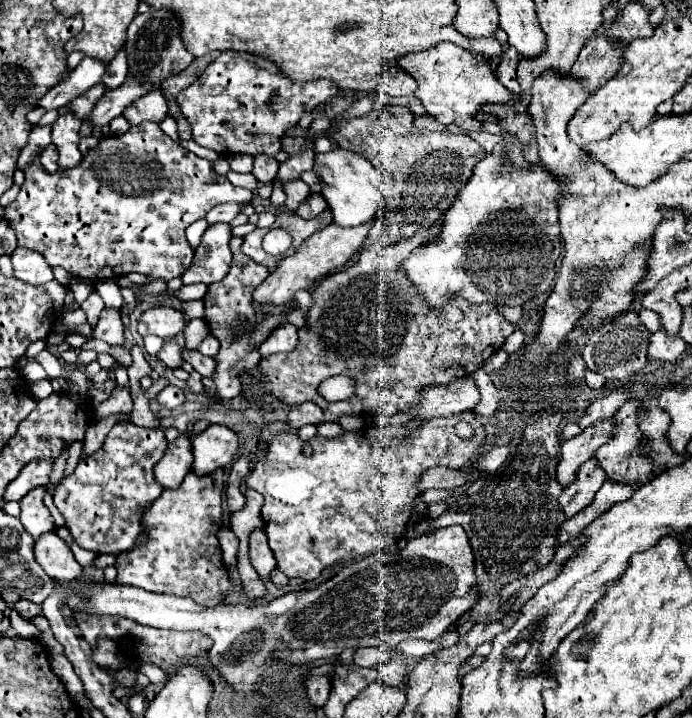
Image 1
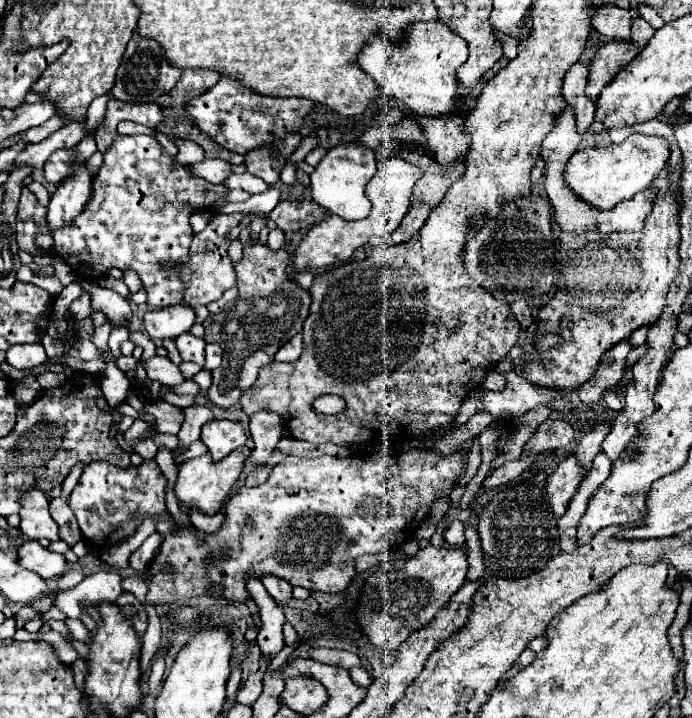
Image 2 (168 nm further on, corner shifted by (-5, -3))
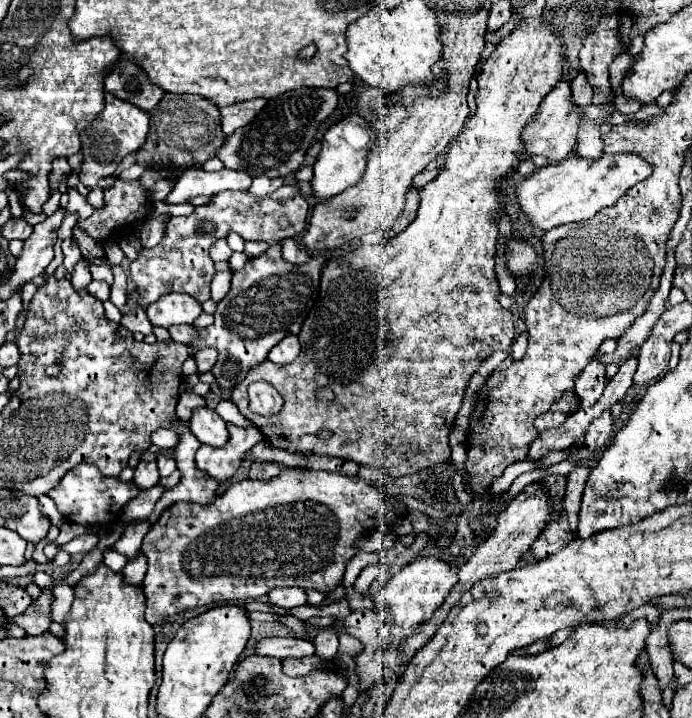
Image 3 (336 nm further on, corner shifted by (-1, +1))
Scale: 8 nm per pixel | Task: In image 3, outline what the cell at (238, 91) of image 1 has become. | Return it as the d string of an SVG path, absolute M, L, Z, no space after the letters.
M251 99L251 101L243 101L243 103L219 107L223 133L225 133L225 135L231 135L231 133L235 133L239 127L249 125L249 123L261 113L261 109L263 109L265 105L267 105L267 99Z

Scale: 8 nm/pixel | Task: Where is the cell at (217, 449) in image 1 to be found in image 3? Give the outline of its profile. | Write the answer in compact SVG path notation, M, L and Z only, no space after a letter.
M201 407L193 413L189 421L189 429L201 443L211 447L223 447L229 437L227 423L213 409L207 407Z

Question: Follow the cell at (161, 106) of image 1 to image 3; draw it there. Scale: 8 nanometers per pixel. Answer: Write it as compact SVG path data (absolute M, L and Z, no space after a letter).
M105 93L105 109L93 119L93 123L81 133L81 149L83 149L83 165L81 165L81 183L89 189L97 187L101 177L113 175L117 171L119 161L139 149L145 143L149 131L149 113L123 101L117 99L111 93Z

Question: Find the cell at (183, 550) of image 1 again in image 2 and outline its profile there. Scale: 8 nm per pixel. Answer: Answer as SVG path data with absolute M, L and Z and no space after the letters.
M245 447L235 449L233 453L229 453L221 461L213 461L213 457L209 453L205 453L203 457L197 457L197 459L183 463L179 467L179 477L177 477L177 485L175 485L175 493L177 493L179 503L187 505L189 509L195 507L195 509L199 509L207 515L217 513L223 507L223 501L229 497L231 487L235 485L235 481L239 479L241 471L243 471L243 465L245 465L245 459L247 459L247 455L241 453L243 449Z

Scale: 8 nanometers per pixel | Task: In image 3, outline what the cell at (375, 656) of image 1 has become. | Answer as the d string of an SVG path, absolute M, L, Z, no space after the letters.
M265 637L257 643L257 655L267 655L267 657L307 657L315 655L315 645L305 639L295 639L295 637Z

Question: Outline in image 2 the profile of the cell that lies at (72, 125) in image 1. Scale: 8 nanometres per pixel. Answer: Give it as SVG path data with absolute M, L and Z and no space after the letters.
M77 167L51 197L47 207L47 227L59 229L69 225L83 209L91 197L91 175L87 167Z

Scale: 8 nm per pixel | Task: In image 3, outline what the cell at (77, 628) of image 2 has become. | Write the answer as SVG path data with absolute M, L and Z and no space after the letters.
M59 579L53 589L53 595L55 595L55 601L51 605L51 617L53 617L53 621L63 623L71 609L71 603L73 603L73 589Z

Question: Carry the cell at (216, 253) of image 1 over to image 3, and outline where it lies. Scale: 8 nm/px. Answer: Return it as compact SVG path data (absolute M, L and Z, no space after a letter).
M283 185L271 197L253 197L247 191L223 191L213 195L211 203L197 207L189 217L171 217L167 223L165 241L157 247L141 249L131 263L131 275L141 293L141 307L155 303L167 293L187 293L195 301L205 303L209 299L209 285L215 277L213 261L207 259L215 239L227 237L231 231L239 231L243 239L265 241L269 245L303 233L309 205L293 185Z

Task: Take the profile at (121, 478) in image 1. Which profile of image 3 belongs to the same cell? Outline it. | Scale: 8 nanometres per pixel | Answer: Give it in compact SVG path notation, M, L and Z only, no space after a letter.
M77 465L75 469L71 469L61 483L51 489L47 495L55 501L59 513L69 521L75 515L75 523L77 525L115 525L117 519L121 517L121 509L135 499L141 493L141 489L129 481L121 481L117 477L103 477L103 473L99 473L99 469L95 469L95 465Z

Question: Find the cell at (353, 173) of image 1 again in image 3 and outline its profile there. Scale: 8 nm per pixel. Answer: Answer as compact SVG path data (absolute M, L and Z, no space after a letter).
M349 115L343 121L339 121L337 125L333 125L325 133L323 149L313 165L313 179L311 179L313 197L317 201L329 201L337 193L343 193L345 189L357 185L365 173L367 153L375 145L375 141L377 141L377 133L359 115Z

